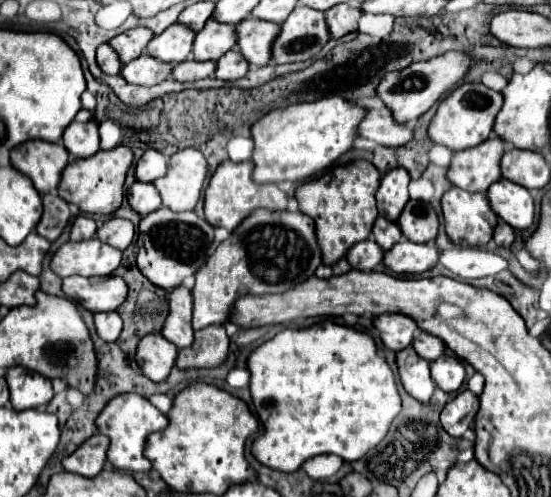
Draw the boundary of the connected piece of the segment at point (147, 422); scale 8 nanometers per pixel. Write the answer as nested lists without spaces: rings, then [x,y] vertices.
[[[121,393],[117,397],[113,397],[103,411],[99,413],[99,417],[95,419],[95,427],[101,435],[109,437],[109,449],[107,449],[107,461],[113,463],[113,467],[117,469],[129,469],[129,471],[149,471],[151,463],[143,457],[143,447],[145,441],[149,437],[149,433],[153,431],[161,431],[167,425],[167,417],[155,409],[145,397],[137,395],[137,393]]]

